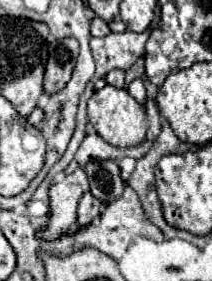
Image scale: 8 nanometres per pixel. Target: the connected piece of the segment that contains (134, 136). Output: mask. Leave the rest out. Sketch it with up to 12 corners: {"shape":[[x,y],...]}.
{"shape":[[105,85],[87,115],[111,145],[145,139],[147,115],[127,89]]}

